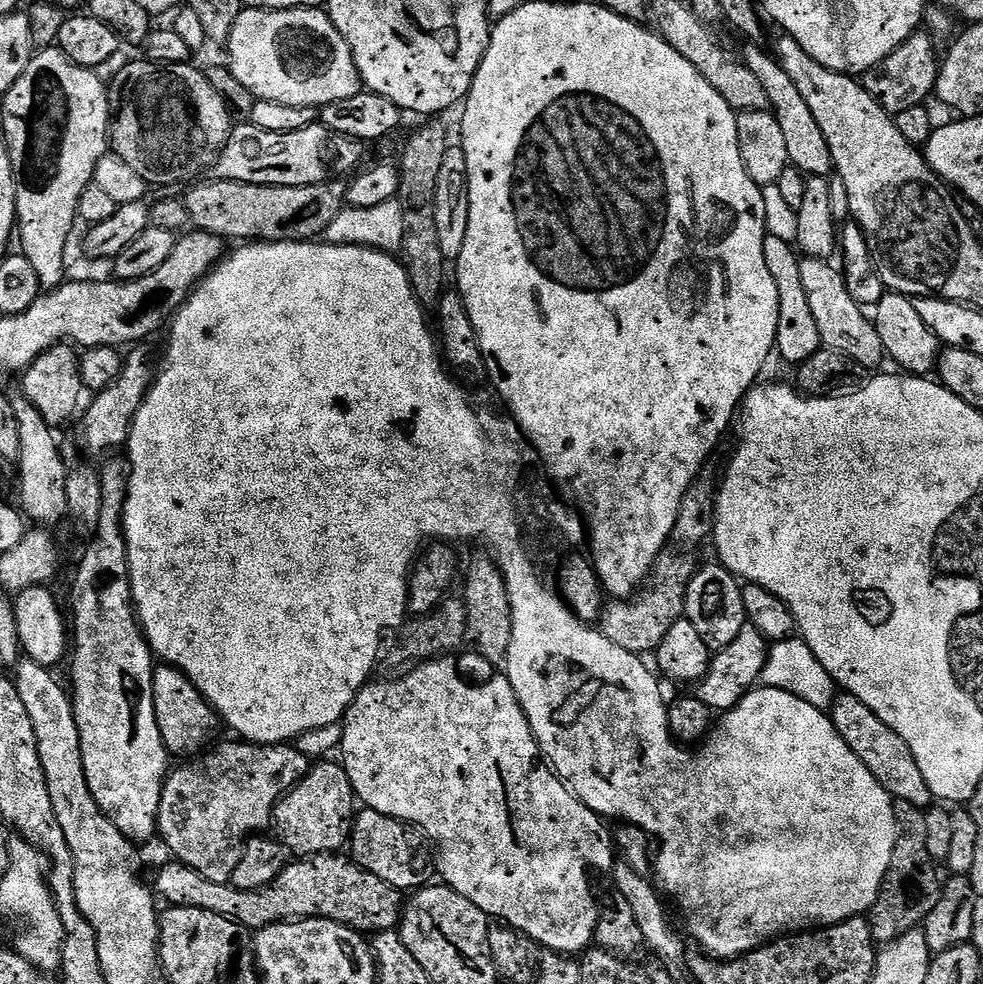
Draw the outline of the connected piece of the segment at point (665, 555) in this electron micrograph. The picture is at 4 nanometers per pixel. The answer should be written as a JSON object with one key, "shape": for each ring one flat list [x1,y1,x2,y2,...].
{"shape":[[672,551,661,552,656,560,656,567,631,599,613,599,600,613,599,631,603,632,606,638,610,638,614,646,622,646,622,650,637,654,655,653,662,638,666,638,670,626,685,619,686,590,690,586,690,578,697,570,698,561,687,551]]}

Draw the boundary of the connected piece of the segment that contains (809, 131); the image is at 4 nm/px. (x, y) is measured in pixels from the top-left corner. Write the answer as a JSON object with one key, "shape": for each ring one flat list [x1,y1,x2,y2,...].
{"shape":[[745,43,743,50,740,50,740,57,747,68,753,71,758,82,764,87,769,107,774,111,776,121,781,127,782,135,785,136,786,152,789,165,799,169,805,176,827,176,833,173,832,155,830,154,829,143,825,135,819,129,814,114,803,101,798,86,787,76,786,70,782,70,775,57,768,51,762,50,759,43]]}

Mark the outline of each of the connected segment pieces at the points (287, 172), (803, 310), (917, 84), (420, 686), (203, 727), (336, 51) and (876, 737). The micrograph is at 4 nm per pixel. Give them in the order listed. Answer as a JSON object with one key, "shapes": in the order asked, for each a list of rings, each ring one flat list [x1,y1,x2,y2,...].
{"shapes":[[[240,122,233,127,226,146,210,172,217,180,270,186,326,184,351,177,365,163,364,148,361,141,338,134,319,122,302,130,290,130,286,134,274,134,250,122]],[[773,236,764,237,764,249,766,250,766,267,770,275,774,277,774,286,778,286,778,334,776,335,775,351,780,352,784,360,789,360,792,366,799,366,810,359,815,352,820,351,822,345,818,334,818,325,814,322,814,314,810,311,810,302,806,298,806,289,802,287,802,270,800,269,801,257,793,245,782,242,782,238]],[[914,30,910,34,910,38,906,38,906,42,896,45,896,49,886,54,886,58,882,58,878,62,878,66,867,69,863,73,862,83,864,89,875,98,882,107,890,114,901,112,902,110,910,110,910,106,918,106,927,101,927,96,931,97,936,91,936,79,940,73,941,57,936,56,936,44,931,32,927,30]],[[437,658,417,663,413,672,405,674,401,680,384,680,381,684,369,682,360,689,344,714,342,742,338,749,339,759,344,765,346,774,356,791,357,801,365,809,386,814,395,820,403,820,415,824,428,837,438,853,438,876,443,883,462,894,462,898,470,898,478,910,482,910,490,918,503,922,510,928,516,928,522,934,534,938,541,949,561,954,580,954,596,939,596,922,600,919,597,893,592,893,592,880,588,877,591,868,611,869,614,864,614,836,609,825,590,806,583,804,572,793,567,784,552,771,543,759,540,747,536,745,534,734,530,730,530,722,514,694,514,686,510,686,507,675,500,674,485,684,467,684,460,677,460,672,451,664,451,659]],[[159,665,153,671,152,689,159,733,162,734,169,755,179,758,199,755,218,738,218,730,222,728,220,716,180,669,172,665]],[[244,8,226,45,227,63,234,78,257,100,282,102,282,106,321,109,342,98,354,98,362,91,354,54,334,26,327,11,320,8,291,8,268,12]],[[841,691,832,702,830,715,838,734,842,734,842,742,846,742,846,746,850,746,850,750,858,754,862,766,866,766,866,770,870,770,870,774,878,778,878,782,891,794,893,801,921,810,933,803,930,786,926,786,926,778,922,778,922,770,918,770,918,762,914,762,910,746,906,746,900,735,890,730,886,722,882,722,882,718,875,716,870,706,862,706,858,698]]]}

